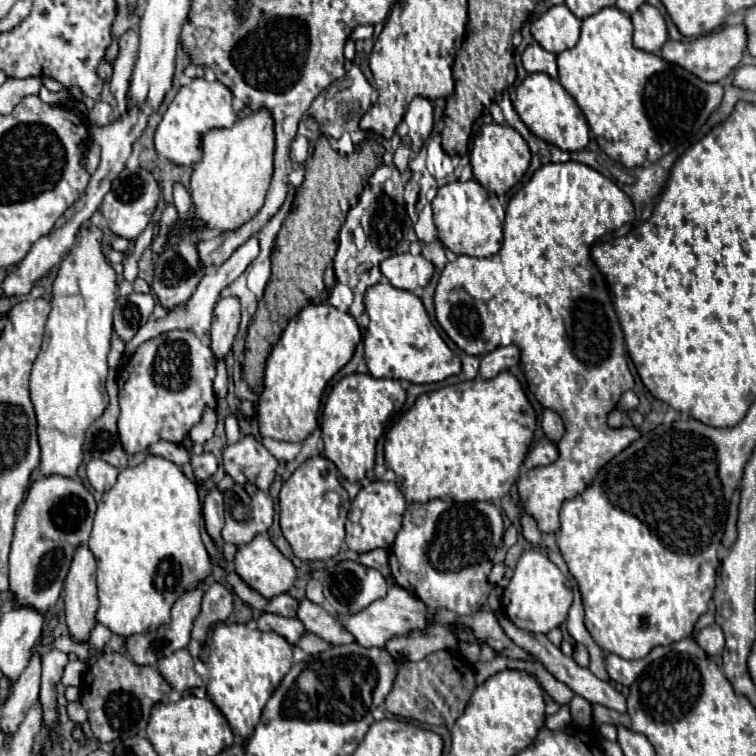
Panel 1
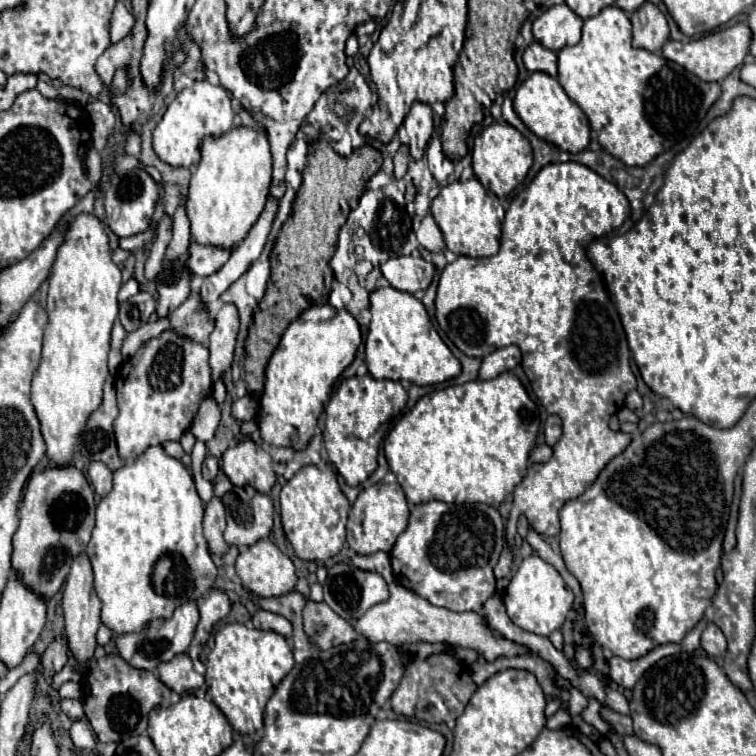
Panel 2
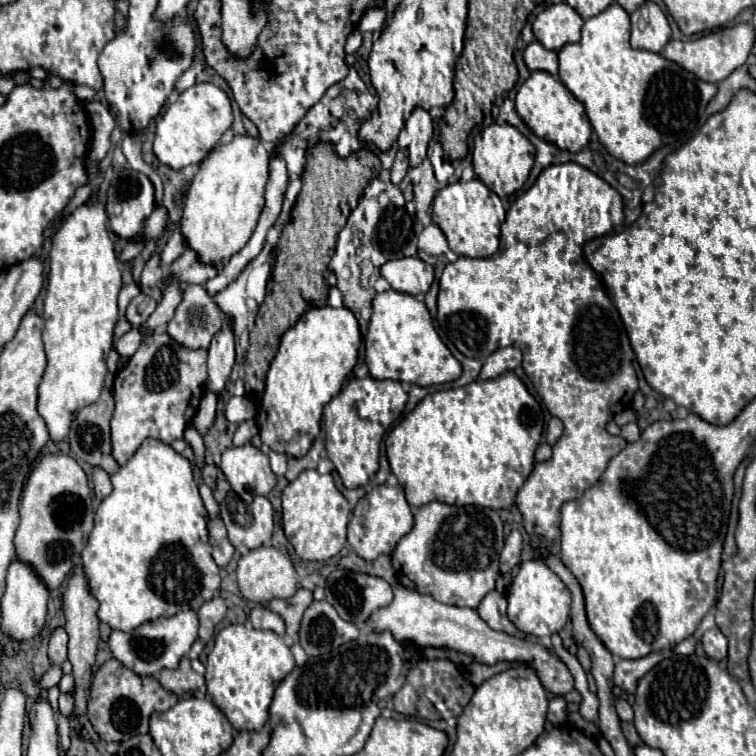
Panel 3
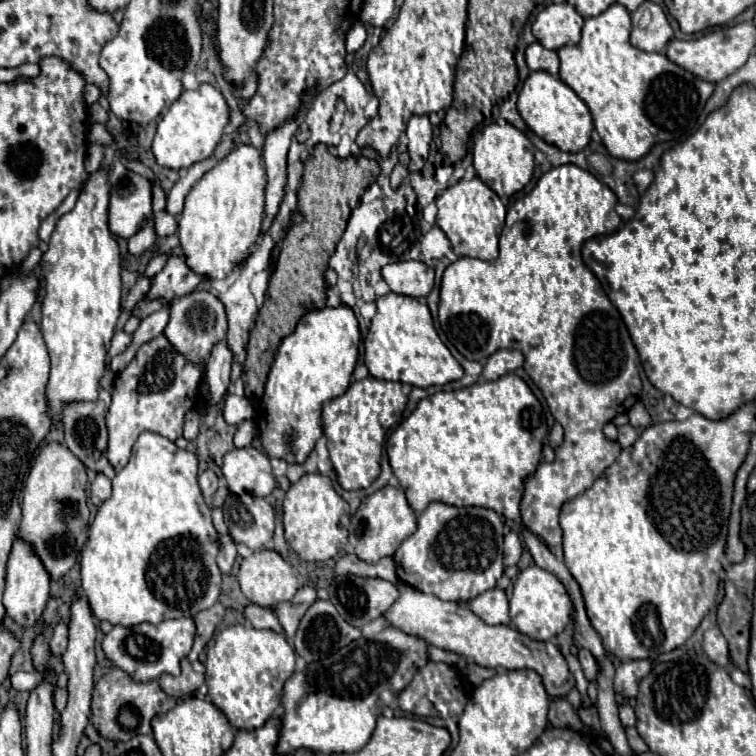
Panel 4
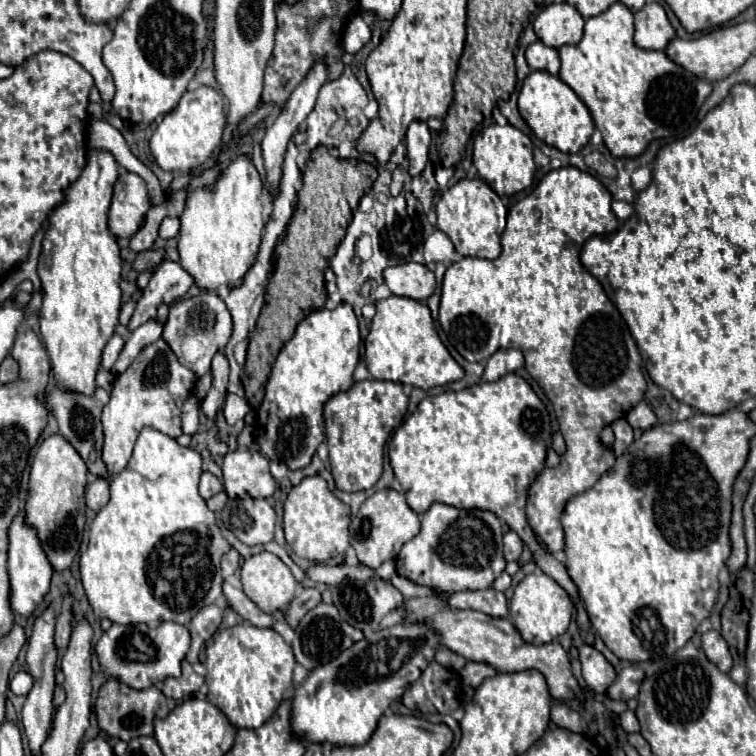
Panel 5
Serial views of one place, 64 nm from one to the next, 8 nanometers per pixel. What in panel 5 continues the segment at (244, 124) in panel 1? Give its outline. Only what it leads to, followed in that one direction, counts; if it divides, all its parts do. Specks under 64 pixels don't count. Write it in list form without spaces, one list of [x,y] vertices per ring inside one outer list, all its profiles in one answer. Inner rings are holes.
[[[236,156],[220,174],[214,190],[194,190],[186,198],[186,208],[180,216],[178,252],[180,266],[192,274],[200,290],[216,292],[220,286],[242,286],[248,270],[258,258],[264,232],[264,186],[246,156]]]

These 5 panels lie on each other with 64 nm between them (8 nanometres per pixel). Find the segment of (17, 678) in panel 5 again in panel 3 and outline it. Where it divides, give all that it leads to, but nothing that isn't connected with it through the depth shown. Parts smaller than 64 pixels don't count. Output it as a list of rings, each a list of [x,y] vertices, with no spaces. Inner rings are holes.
[[[50,666],[48,668],[48,672],[44,674],[44,678],[40,678],[40,684],[42,684],[42,688],[52,688],[52,686],[56,686],[60,682],[60,668],[58,666]]]

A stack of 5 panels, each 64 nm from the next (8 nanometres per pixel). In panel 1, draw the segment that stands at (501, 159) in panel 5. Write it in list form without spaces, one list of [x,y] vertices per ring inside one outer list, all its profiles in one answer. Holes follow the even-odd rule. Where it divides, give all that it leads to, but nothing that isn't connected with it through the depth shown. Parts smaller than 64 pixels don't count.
[[[486,124],[474,140],[474,148],[470,154],[470,164],[474,170],[474,178],[488,190],[498,196],[504,196],[510,188],[514,188],[530,166],[530,148],[526,140],[508,124]]]

